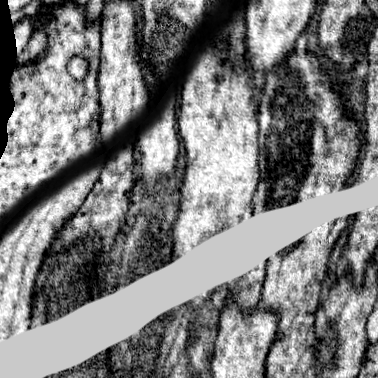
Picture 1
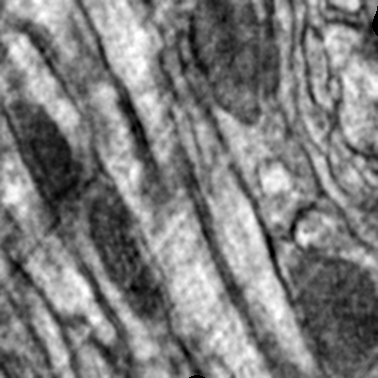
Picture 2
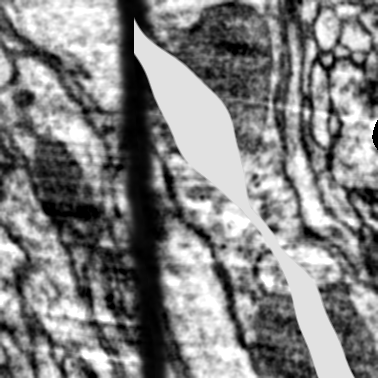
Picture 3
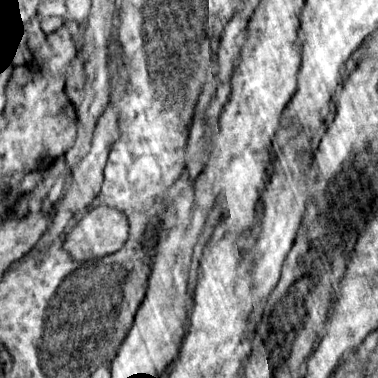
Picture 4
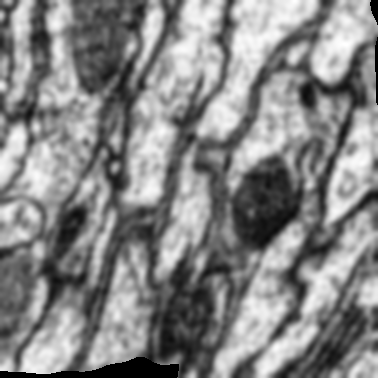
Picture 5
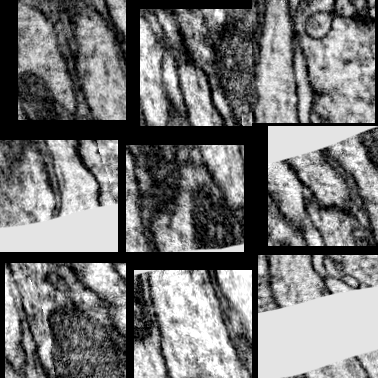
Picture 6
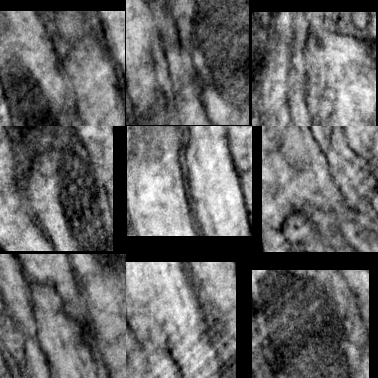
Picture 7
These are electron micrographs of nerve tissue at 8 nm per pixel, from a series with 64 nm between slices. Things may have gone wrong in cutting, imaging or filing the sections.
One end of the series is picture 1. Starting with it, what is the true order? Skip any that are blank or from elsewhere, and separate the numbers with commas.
1, 6, 7, 2, 3, 4, 5

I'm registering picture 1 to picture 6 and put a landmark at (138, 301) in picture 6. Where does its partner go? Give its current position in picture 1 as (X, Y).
(267, 193)

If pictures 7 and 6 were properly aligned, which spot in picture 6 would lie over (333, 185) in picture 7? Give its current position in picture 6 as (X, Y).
(354, 366)

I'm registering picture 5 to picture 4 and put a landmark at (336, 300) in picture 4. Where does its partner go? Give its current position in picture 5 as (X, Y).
(246, 296)

